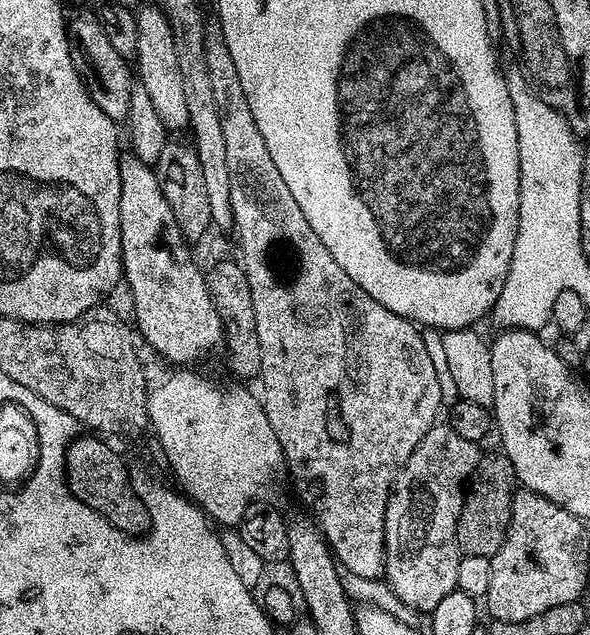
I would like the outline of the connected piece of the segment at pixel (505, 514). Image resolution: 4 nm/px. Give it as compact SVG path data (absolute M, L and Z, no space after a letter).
M497 450L492 454L482 455L465 489L465 501L457 523L457 547L464 555L479 554L492 558L499 546L503 546L507 526L511 522L516 480L513 463L505 457L504 451Z

